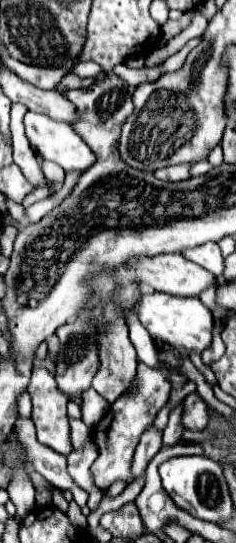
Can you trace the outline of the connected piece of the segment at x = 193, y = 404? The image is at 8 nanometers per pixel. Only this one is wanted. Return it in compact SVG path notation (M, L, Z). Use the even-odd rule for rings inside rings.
M190 393L184 399L182 423L188 425L188 429L192 429L192 431L202 431L202 429L206 429L208 421L210 421L210 413L208 413L206 401L198 393Z

